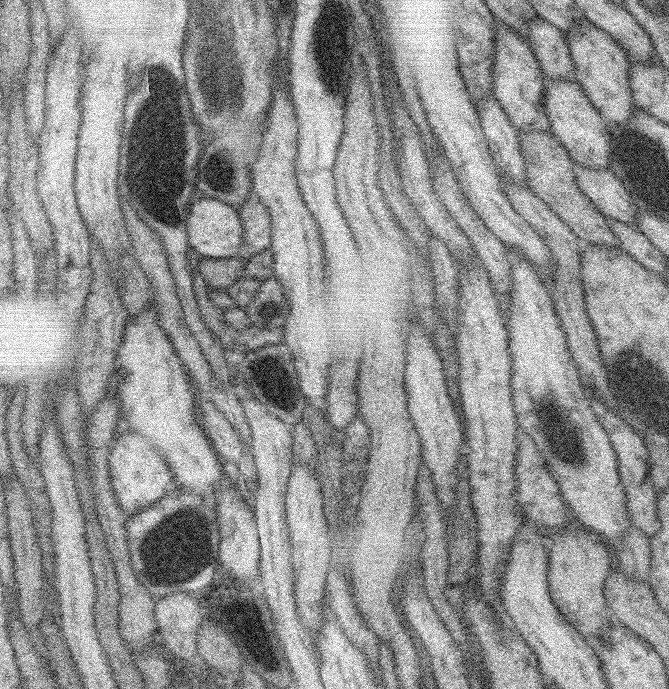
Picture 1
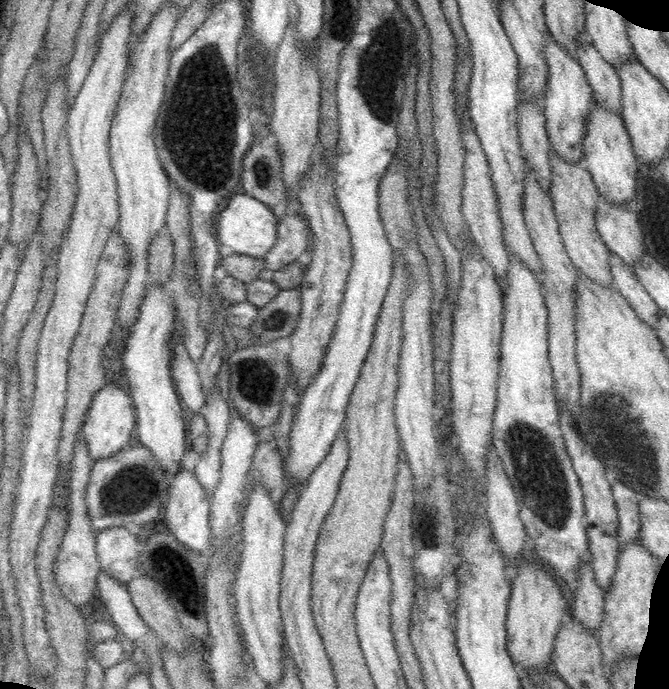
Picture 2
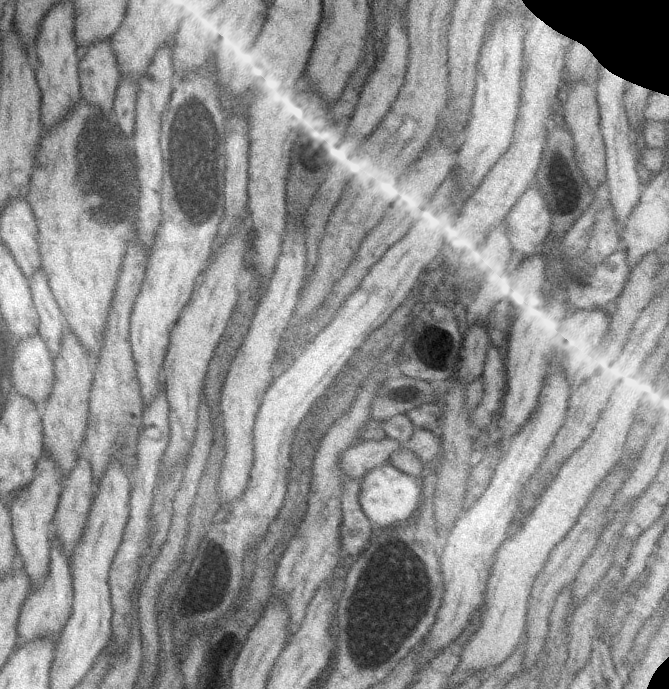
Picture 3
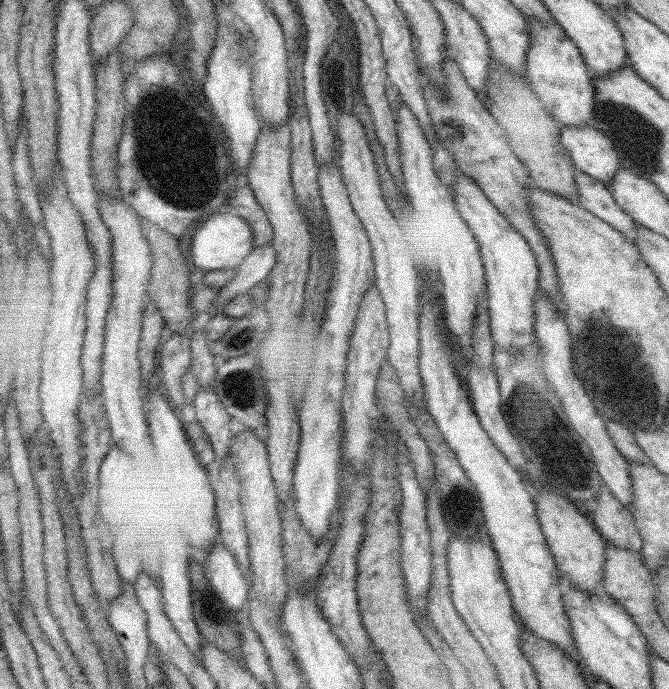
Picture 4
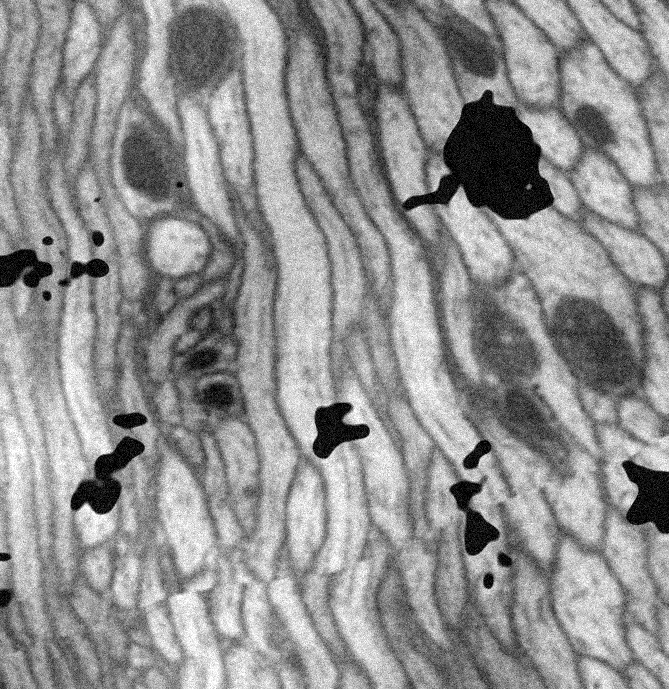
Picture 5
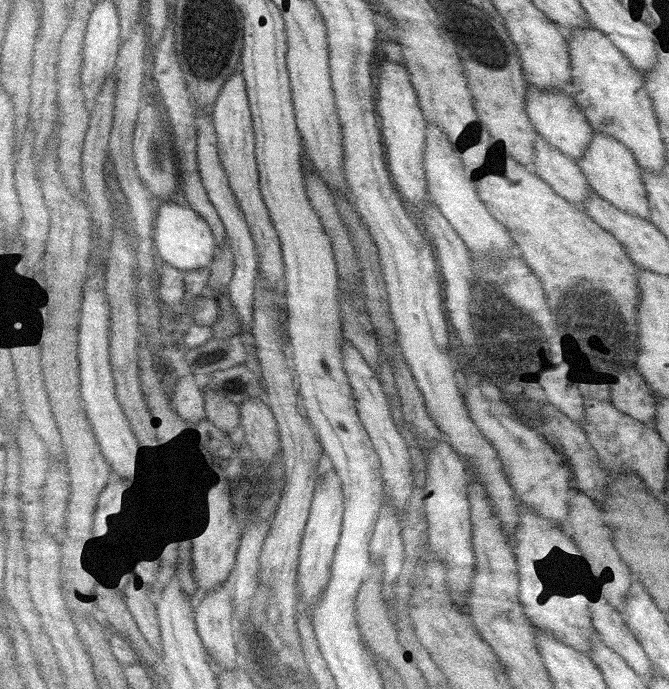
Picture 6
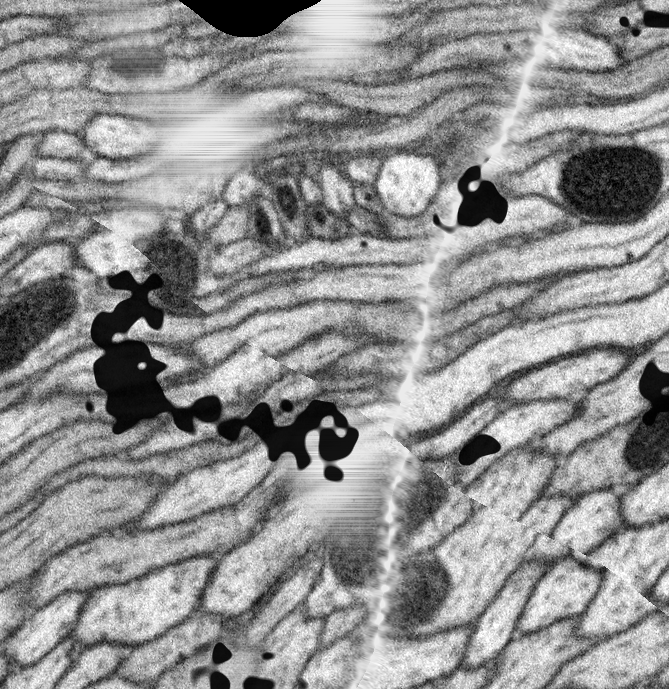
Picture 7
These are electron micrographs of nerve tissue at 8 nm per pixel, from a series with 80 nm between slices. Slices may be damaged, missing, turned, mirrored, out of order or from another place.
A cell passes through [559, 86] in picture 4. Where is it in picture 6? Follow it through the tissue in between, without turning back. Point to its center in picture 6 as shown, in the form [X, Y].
[542, 45]

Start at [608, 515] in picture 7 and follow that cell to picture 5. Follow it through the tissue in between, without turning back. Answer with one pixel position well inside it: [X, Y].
[551, 136]

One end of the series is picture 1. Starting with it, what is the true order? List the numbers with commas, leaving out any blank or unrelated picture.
1, 2, 3, 4, 5, 6, 7

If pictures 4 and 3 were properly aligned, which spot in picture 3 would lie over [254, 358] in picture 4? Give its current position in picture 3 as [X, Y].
[416, 371]

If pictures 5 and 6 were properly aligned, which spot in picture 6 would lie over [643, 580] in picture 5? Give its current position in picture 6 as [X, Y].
[619, 575]

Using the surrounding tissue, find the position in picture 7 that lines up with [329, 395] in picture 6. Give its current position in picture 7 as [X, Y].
[273, 335]

